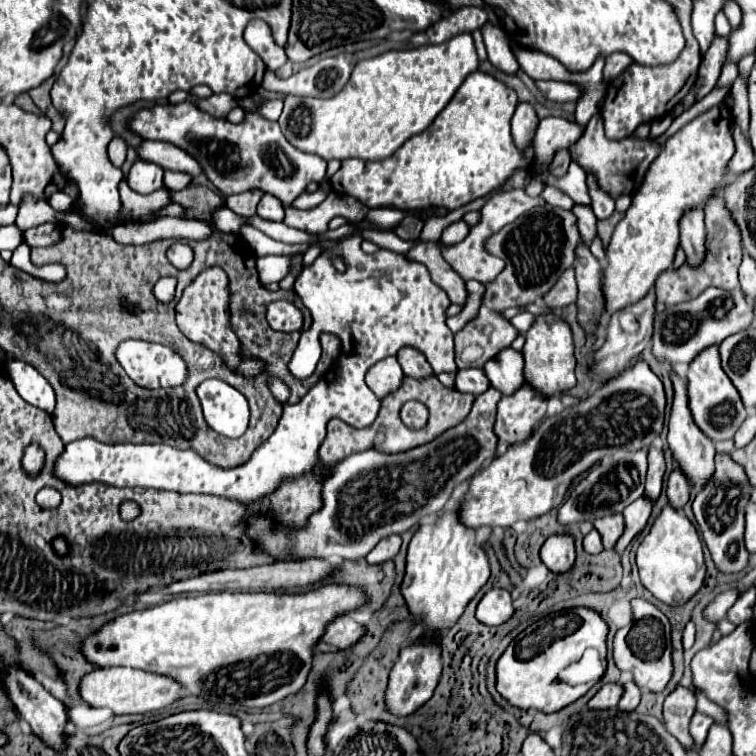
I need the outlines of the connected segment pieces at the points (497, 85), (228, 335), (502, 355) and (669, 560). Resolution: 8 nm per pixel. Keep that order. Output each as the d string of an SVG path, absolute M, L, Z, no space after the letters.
M474 71L428 131L408 139L390 159L342 161L342 167L330 177L332 189L340 193L342 185L344 195L360 199L370 209L384 205L396 205L398 209L426 209L432 205L458 209L500 187L514 171L532 171L532 147L520 151L510 133L510 119L516 105L518 97L512 87L484 71Z
M208 267L204 269L182 293L180 301L176 303L176 323L180 331L192 339L194 343L200 343L224 357L224 361L242 373L244 377L254 377L262 371L262 361L256 359L242 359L240 357L240 345L238 337L234 335L230 327L229 314L229 279L228 275L220 267Z
M510 347L500 351L484 367L492 387L498 389L502 395L512 395L514 389L524 385L522 369L524 369L522 355L518 351L514 351L514 349L510 349Z
M666 505L656 517L650 533L642 539L636 551L636 565L642 585L662 603L670 607L682 607L692 599L704 583L706 565L702 557L702 541L696 527L686 519L682 511Z

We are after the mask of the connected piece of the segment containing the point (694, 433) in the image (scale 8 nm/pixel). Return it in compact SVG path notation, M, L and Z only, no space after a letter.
M672 373L672 383L674 383L674 405L672 405L670 425L668 425L668 445L672 449L674 461L680 467L680 471L690 479L690 483L696 489L700 489L706 485L706 479L714 475L714 443L706 435L702 435L702 431L692 421L688 409L688 397L686 397L686 383L676 373Z

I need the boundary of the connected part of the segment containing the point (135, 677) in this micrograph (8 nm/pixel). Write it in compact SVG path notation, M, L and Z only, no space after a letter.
M106 667L106 669L94 669L86 673L80 679L78 693L90 707L108 707L112 709L114 715L134 715L134 713L158 711L174 703L180 697L182 687L164 675L156 675L140 669L128 669L128 667Z

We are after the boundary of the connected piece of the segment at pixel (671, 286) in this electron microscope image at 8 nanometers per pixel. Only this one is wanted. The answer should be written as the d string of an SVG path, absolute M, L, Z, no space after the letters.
M714 195L706 207L706 247L708 247L708 255L706 261L692 269L686 263L680 269L668 269L664 271L656 283L654 283L654 293L656 293L656 301L664 303L664 305L676 305L682 301L690 301L694 297L698 297L706 287L722 287L722 289L736 289L738 287L738 267L742 263L742 243L740 243L740 229L734 223L730 211L724 207L724 199L720 195Z

